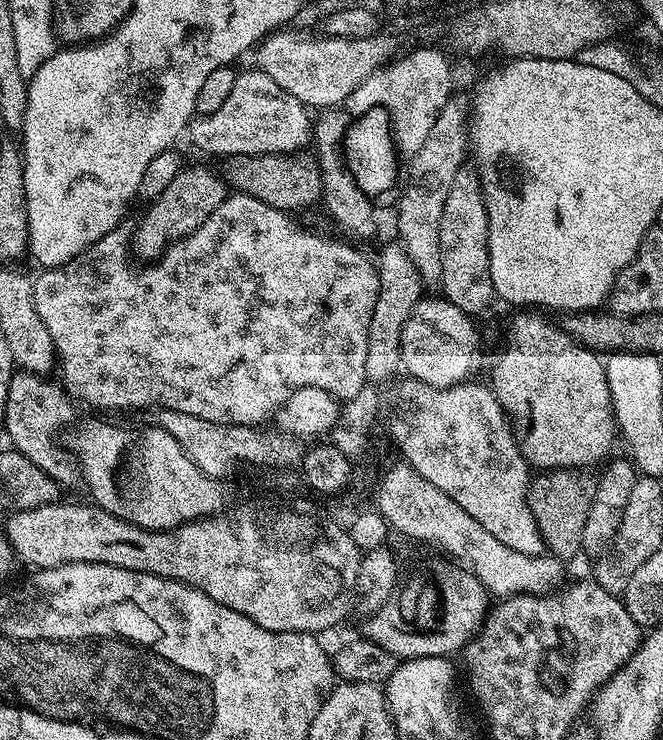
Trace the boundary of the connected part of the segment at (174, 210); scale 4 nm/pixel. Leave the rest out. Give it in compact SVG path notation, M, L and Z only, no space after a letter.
M196 164L193 168L181 167L178 174L170 181L170 186L158 194L158 198L147 205L144 217L140 220L140 225L130 236L130 251L133 257L144 262L151 262L161 256L169 246L170 242L175 242L190 235L218 206L222 206L226 195L226 185L224 177L219 171L207 168L204 164Z

